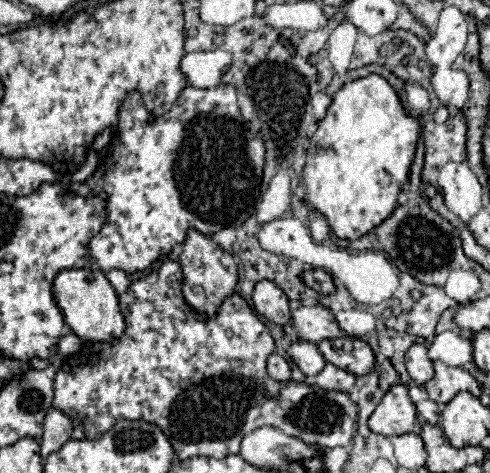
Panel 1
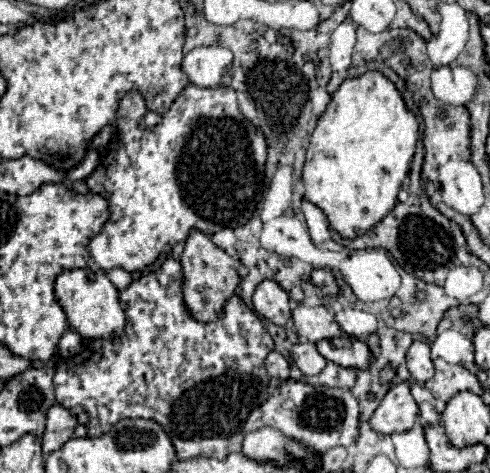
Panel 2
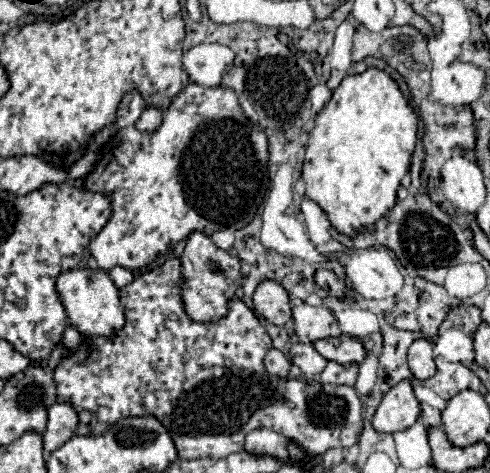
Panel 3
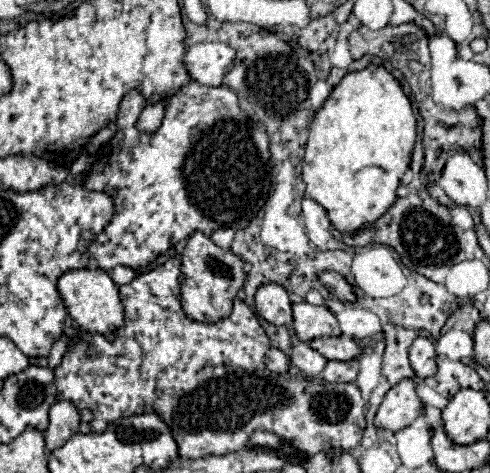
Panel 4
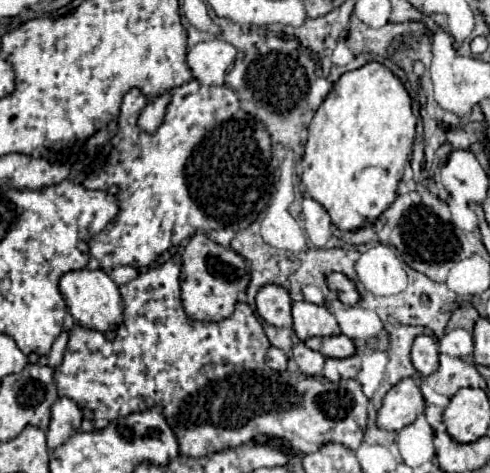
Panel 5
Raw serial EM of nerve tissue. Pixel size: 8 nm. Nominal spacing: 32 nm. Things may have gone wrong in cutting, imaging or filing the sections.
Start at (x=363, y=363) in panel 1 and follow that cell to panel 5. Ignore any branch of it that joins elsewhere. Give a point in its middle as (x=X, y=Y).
(x=333, y=347)

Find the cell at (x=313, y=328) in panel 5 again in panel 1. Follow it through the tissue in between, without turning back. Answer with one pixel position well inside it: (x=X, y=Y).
(x=314, y=323)

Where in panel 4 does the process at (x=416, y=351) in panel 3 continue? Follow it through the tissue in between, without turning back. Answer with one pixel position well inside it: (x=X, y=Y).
(x=423, y=353)

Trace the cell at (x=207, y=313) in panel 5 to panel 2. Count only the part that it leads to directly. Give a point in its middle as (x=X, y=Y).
(x=210, y=274)

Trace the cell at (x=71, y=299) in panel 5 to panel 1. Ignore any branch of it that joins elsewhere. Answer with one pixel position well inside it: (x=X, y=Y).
(x=89, y=305)

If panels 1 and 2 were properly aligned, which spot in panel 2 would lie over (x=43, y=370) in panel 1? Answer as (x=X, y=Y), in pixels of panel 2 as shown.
(x=43, y=370)

